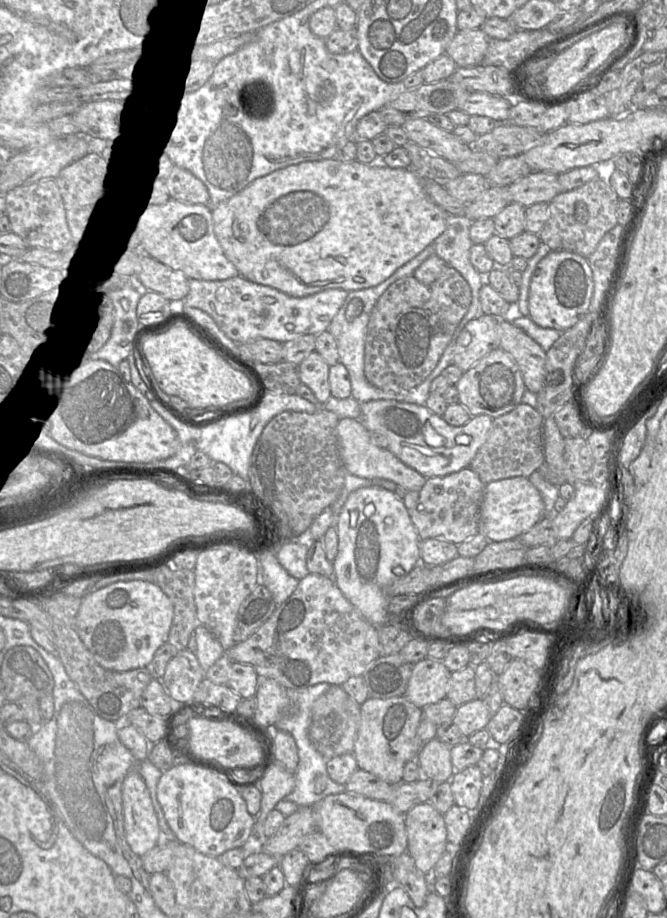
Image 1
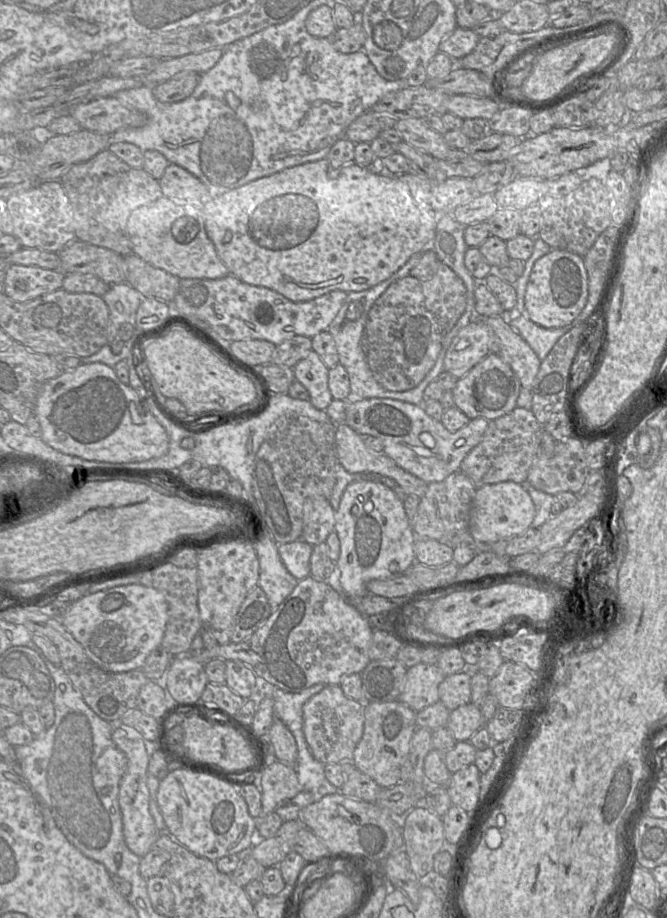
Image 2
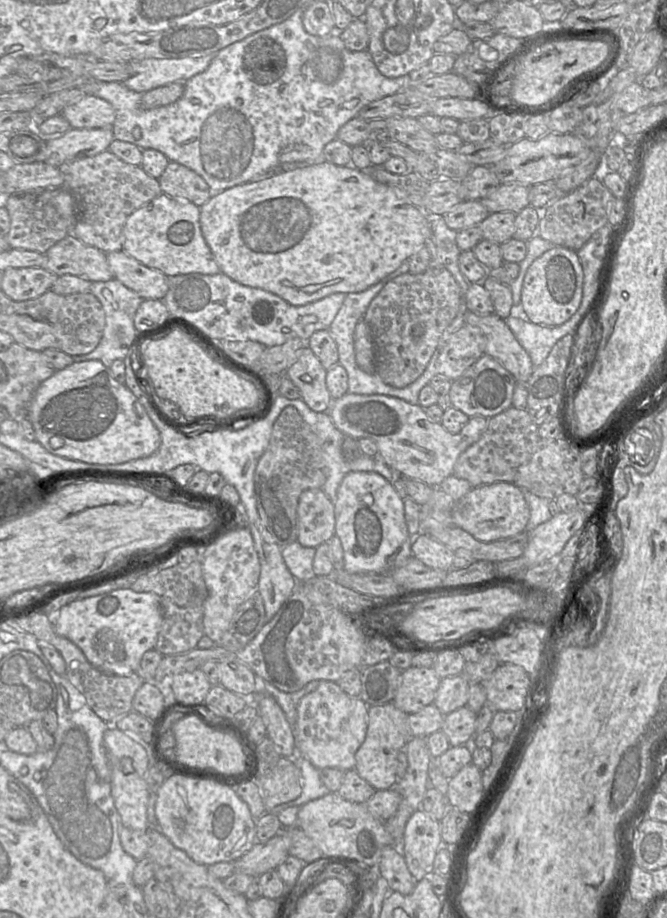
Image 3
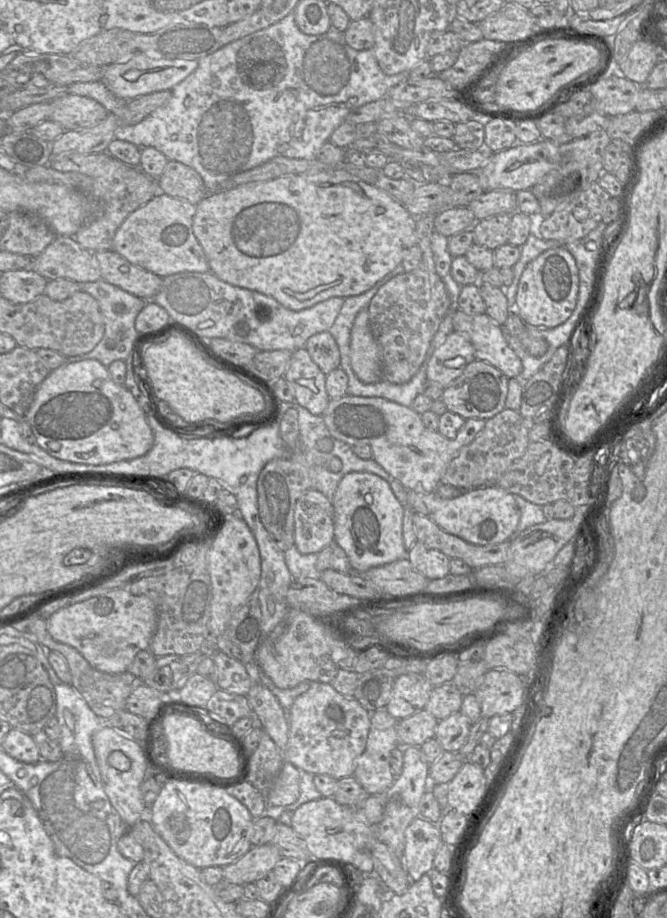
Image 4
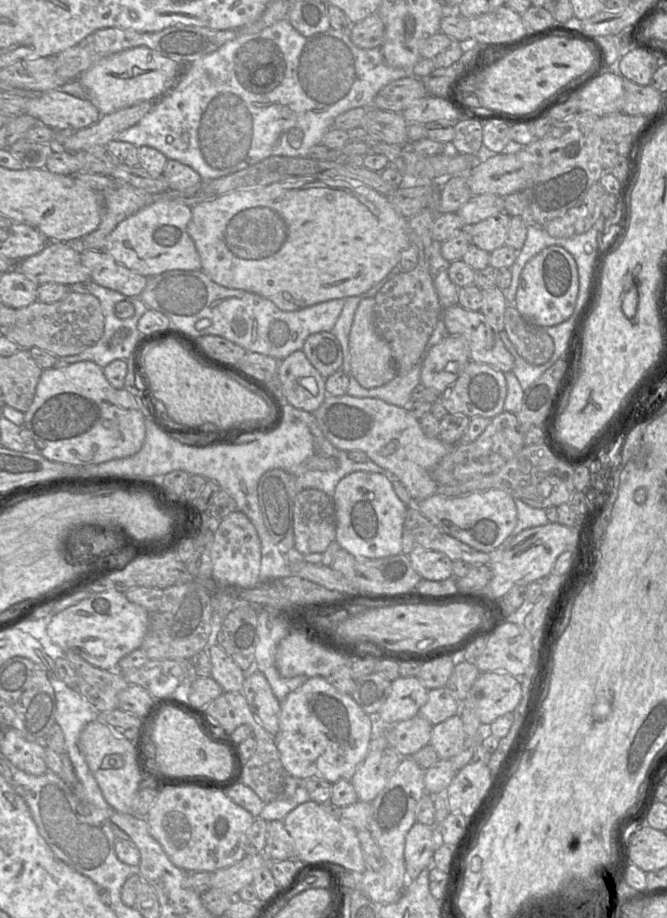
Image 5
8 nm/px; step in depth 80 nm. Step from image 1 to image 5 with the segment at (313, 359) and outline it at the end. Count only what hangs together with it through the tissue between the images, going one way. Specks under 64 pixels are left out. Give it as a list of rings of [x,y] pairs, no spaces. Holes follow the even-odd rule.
[[[302,350],[293,352],[279,362],[277,375],[283,387],[285,402],[297,409],[313,413],[327,396],[326,379]]]

